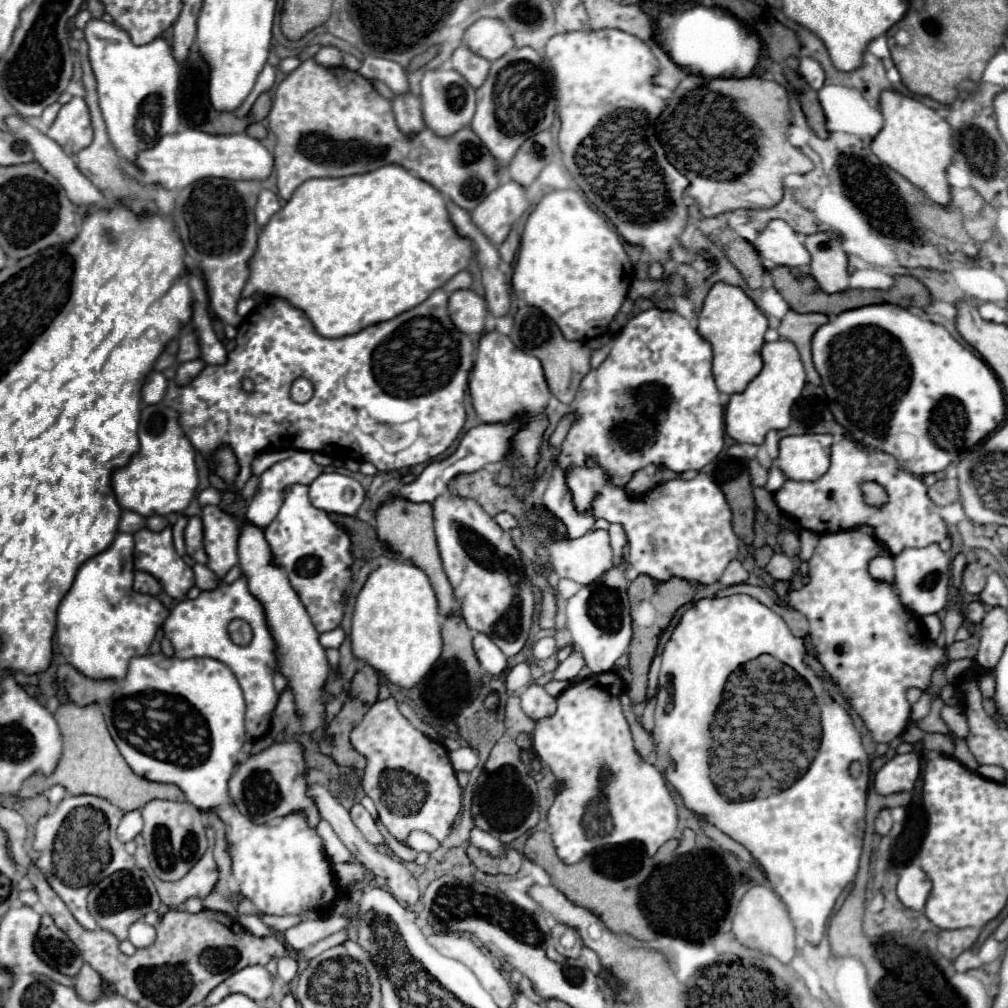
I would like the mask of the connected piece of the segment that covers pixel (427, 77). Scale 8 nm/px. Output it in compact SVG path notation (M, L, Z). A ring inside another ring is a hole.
M429 69L421 79L421 101L423 101L423 121L425 125L437 133L447 137L457 129L463 129L471 123L475 113L475 89L457 73L455 69Z

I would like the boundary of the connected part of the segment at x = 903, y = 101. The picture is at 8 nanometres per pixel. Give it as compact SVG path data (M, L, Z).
M897 91L881 93L881 113L885 117L885 127L871 143L873 153L901 177L923 189L933 203L943 207L949 205L951 189L947 183L947 167L953 163L955 155L949 123L921 101L903 97Z

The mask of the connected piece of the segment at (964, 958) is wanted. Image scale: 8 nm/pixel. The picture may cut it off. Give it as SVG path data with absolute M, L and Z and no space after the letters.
M965 951L965 953L961 953L961 955L953 961L953 965L955 965L955 969L957 969L957 971L967 971L967 969L981 967L983 963L981 963L981 959L979 959L975 953Z

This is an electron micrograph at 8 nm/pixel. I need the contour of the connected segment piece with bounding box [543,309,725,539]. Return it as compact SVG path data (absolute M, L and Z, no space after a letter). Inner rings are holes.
M649 309L639 315L635 315L623 331L615 337L609 357L597 367L591 369L585 379L579 385L577 397L571 403L571 407L577 409L577 421L573 421L561 453L557 455L557 469L553 471L553 477L547 485L543 507L551 513L553 519L561 521L565 525L565 539L577 539L583 537L595 523L591 513L577 513L571 503L571 493L563 483L565 467L569 465L585 465L585 459L589 455L597 457L597 465L605 467L617 485L625 485L631 475L649 463L653 465L665 465L675 473L683 473L689 469L701 471L707 463L711 463L723 449L723 435L725 435L725 415L723 415L723 403L721 393L715 387L713 373L711 373L711 345L689 325L687 319L683 319L679 313L673 311L659 311ZM659 385L661 393L669 393L669 399L663 401L659 395L651 393L649 387ZM627 425L647 425L651 427L651 435L645 439L641 447L625 447L621 441L621 433Z

